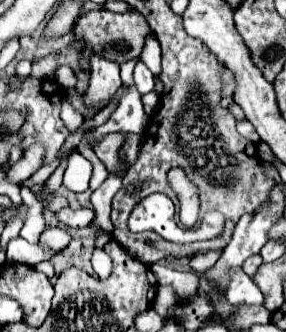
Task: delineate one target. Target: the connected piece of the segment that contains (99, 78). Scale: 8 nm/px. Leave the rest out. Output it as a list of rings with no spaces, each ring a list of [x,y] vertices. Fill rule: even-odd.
[[[91,53],[89,65],[91,65],[91,81],[89,81],[85,105],[87,107],[105,107],[109,103],[109,99],[115,95],[115,91],[121,87],[119,63],[107,61],[105,57]]]

